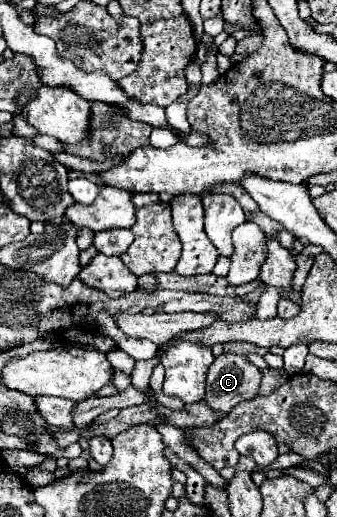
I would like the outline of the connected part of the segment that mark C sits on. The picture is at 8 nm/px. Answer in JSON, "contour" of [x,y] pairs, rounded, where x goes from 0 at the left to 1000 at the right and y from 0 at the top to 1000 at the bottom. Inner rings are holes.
{"contour":[[[656,685],[614,720],[608,778],[638,801],[680,801],[709,778],[763,766],[774,743],[769,712],[709,685]]]}

